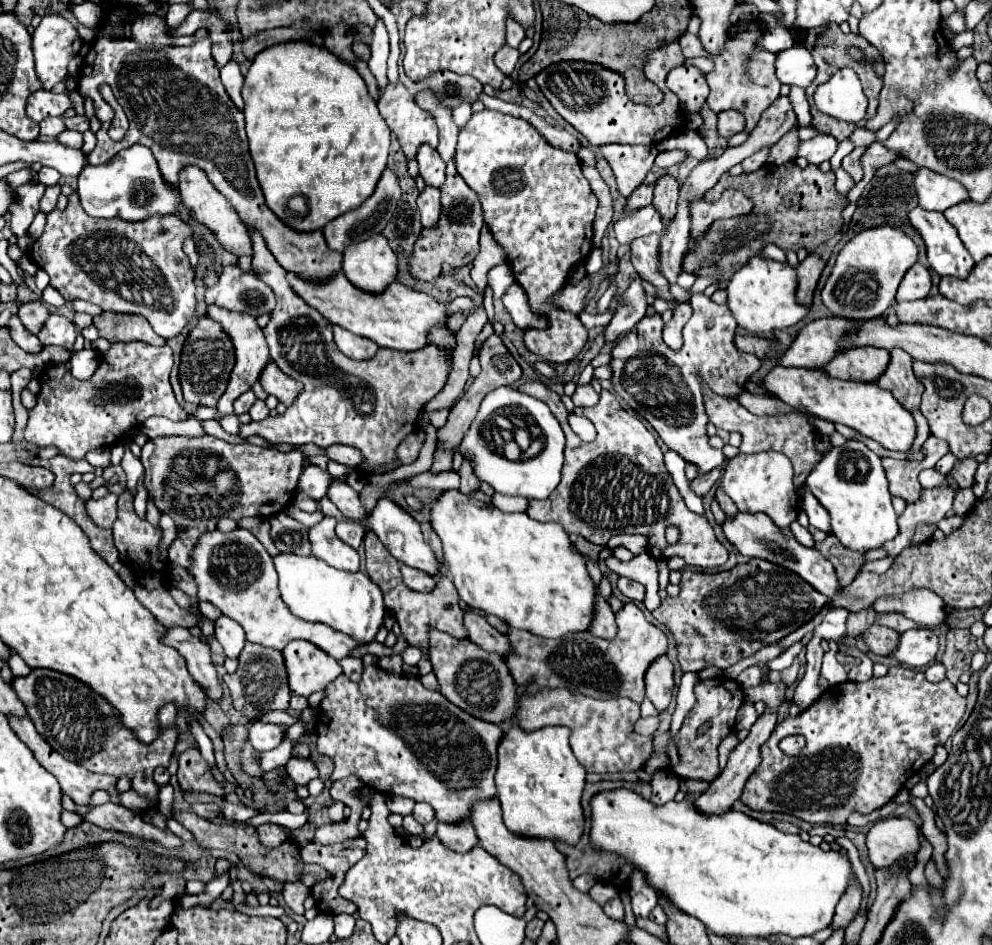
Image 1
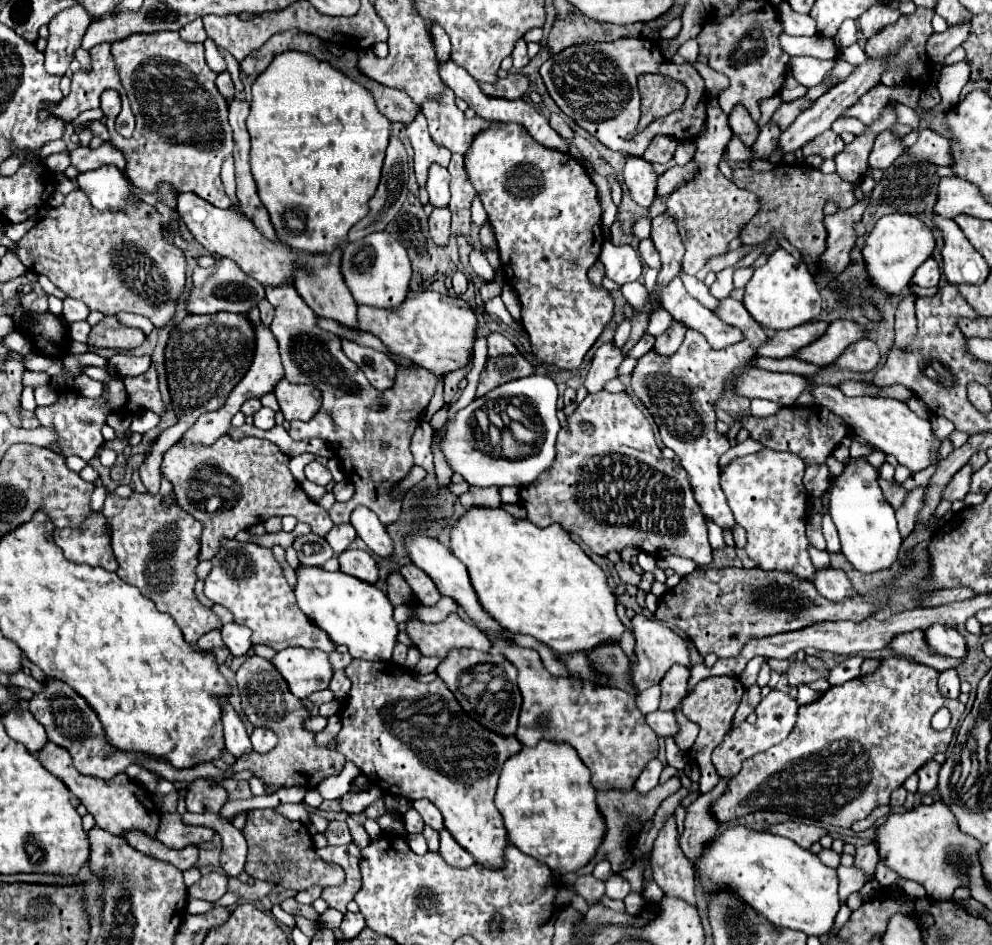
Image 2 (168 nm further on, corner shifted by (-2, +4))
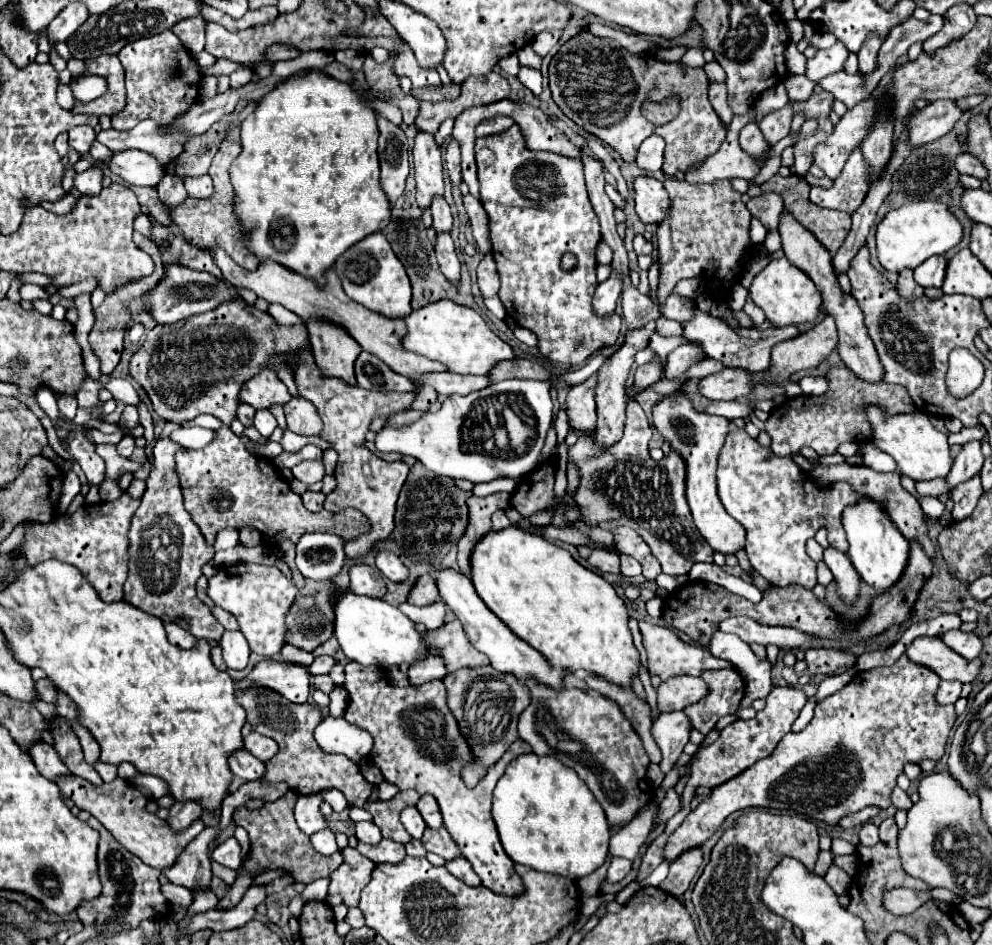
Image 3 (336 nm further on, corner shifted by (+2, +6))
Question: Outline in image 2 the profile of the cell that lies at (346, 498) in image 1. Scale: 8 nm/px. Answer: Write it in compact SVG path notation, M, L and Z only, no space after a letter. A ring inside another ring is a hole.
M359 507L351 513L351 525L355 527L355 533L365 541L365 545L379 557L391 557L393 555L393 541L389 539L385 525L377 519L373 511L367 507Z

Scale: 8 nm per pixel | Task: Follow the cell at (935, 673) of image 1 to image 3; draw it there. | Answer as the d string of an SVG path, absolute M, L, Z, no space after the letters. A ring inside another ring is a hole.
M941 681L935 701L939 705L949 705L949 703L955 703L959 697L961 697L961 683L959 681Z

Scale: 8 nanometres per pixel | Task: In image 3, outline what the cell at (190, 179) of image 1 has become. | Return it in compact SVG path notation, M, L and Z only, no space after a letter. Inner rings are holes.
M207 249L215 261L215 265L223 271L223 277L233 285L233 287L245 287L257 293L257 297L269 301L269 303L281 303L289 311L297 313L307 321L309 317L319 317L319 319L329 319L339 323L349 331L349 335L369 353L379 357L383 363L387 363L393 371L417 379L425 371L445 371L445 367L437 361L431 361L427 357L409 353L401 345L401 337L405 335L405 323L403 321L389 321L389 317L381 317L381 313L373 313L371 309L365 309L363 305L357 305L355 301L349 301L345 291L341 289L341 279L337 277L335 269L329 267L325 271L327 283L319 287L315 281L309 281L309 277L301 277L301 273L293 273L293 269L285 269L285 265L277 265L275 261L261 261L255 271L241 269L229 255L225 255L225 249Z

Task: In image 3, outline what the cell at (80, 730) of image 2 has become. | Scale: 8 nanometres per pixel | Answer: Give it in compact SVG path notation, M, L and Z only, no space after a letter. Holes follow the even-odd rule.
M57 715L51 719L45 719L45 727L53 737L53 749L59 753L59 757L67 765L67 769L73 775L83 777L93 785L101 785L103 781L101 781L99 773L95 771L95 767L83 759L83 749L81 749L79 737L75 735L71 721Z

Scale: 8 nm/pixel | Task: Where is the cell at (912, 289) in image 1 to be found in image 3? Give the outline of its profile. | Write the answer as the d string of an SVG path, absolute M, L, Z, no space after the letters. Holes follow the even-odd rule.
M929 257L915 269L915 281L921 287L941 287L945 279L947 261L943 257Z

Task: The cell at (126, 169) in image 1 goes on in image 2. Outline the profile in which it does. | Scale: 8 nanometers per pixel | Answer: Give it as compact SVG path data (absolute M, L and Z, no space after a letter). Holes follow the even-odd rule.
M113 165L81 173L77 183L79 189L89 195L95 209L119 209L127 203L127 197L133 195L129 191L127 177L121 171L115 171Z

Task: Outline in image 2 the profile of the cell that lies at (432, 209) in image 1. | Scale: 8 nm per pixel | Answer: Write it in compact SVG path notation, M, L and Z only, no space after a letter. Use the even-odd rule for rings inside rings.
M433 209L431 217L429 217L429 231L433 241L439 247L445 247L449 243L449 235L451 235L451 213L449 209Z

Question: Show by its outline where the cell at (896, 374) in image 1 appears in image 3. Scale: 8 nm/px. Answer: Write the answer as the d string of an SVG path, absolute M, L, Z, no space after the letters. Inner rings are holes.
M903 269L899 273L899 281L897 281L895 289L897 289L899 297L905 299L905 301L915 301L917 297L923 297L923 287L913 281L913 271L911 269Z

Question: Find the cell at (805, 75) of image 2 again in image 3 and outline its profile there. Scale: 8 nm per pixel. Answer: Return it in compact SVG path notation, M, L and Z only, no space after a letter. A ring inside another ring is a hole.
M837 43L833 47L829 47L829 49L819 49L813 59L807 59L805 77L819 83L823 77L841 71L847 55L849 55L849 51L847 51L847 47L843 43Z

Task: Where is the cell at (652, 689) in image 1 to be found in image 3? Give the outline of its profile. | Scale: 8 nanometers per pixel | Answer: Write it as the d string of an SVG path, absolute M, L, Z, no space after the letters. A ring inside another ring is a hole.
M669 677L657 689L657 709L663 711L681 711L683 707L697 703L707 695L707 685L701 677Z

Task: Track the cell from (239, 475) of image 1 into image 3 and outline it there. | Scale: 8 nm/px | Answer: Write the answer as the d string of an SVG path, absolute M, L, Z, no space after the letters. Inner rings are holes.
M221 427L217 437L205 449L177 451L175 471L185 497L185 509L193 515L195 523L201 525L201 533L207 543L213 543L215 535L225 527L255 527L271 537L269 547L277 547L283 539L297 543L303 533L335 533L347 539L357 537L363 527L369 527L365 517L355 509L345 509L337 515L325 509L319 513L305 509L301 497L293 493L277 465L271 459L267 463L265 457L249 453L229 427Z

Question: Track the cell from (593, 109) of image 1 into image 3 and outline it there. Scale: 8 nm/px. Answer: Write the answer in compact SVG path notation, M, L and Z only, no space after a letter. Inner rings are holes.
M575 35L565 41L549 63L549 87L559 109L573 123L611 145L623 161L635 161L641 141L651 133L661 135L666 141L662 167L666 175L673 175L677 169L687 171L687 167L701 163L725 139L725 129L707 99L709 79L703 69L663 63L647 53L629 53L615 39ZM667 95L681 97L679 117L659 127L641 117L639 107L645 99L655 101Z

